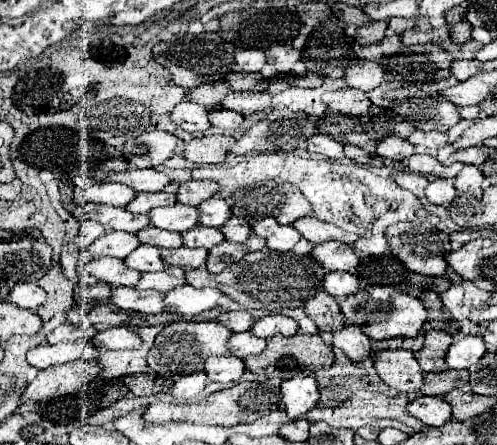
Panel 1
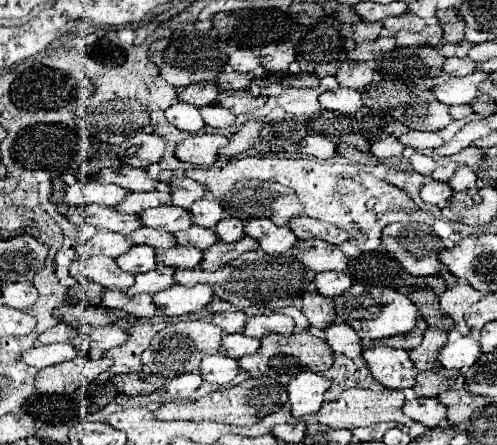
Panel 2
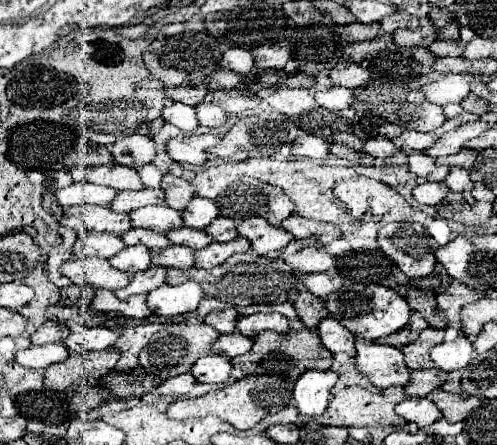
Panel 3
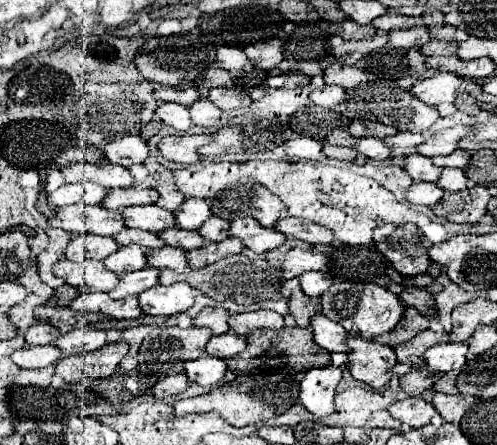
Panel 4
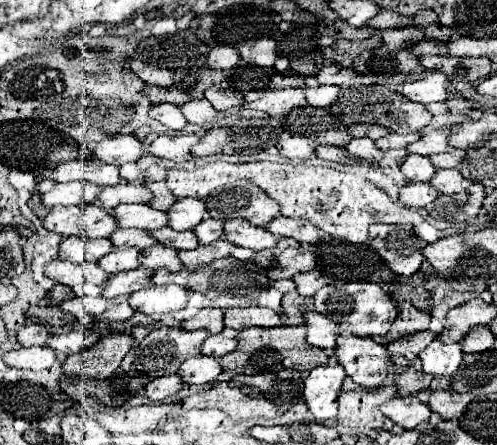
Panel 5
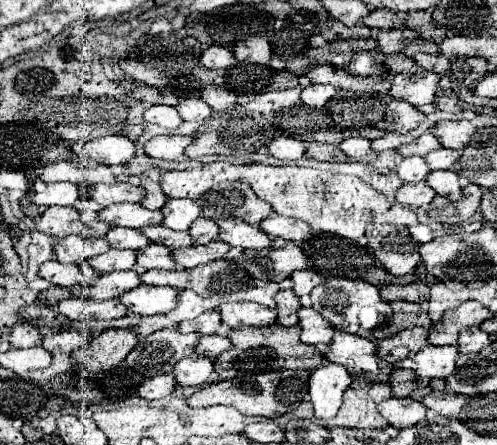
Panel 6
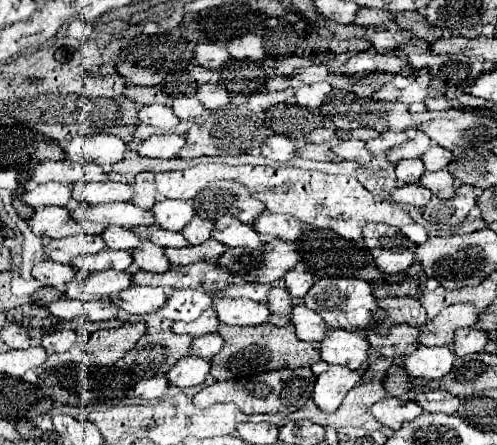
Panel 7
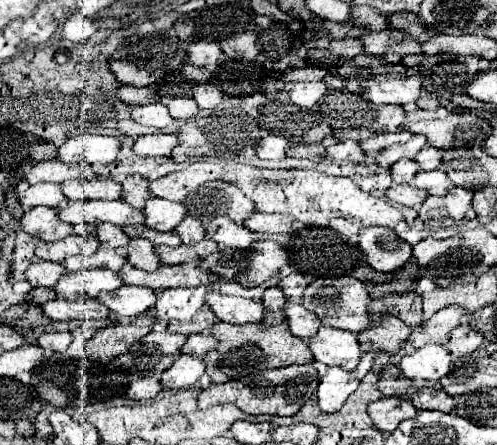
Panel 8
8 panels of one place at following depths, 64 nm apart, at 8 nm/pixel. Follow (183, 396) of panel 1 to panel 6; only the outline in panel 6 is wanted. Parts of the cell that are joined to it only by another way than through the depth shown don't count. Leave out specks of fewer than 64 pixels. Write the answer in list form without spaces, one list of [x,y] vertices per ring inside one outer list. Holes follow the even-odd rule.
[[[162,374],[154,376],[150,380],[144,380],[138,388],[138,396],[146,400],[158,400],[162,396],[168,396],[176,386],[176,380],[172,374]]]

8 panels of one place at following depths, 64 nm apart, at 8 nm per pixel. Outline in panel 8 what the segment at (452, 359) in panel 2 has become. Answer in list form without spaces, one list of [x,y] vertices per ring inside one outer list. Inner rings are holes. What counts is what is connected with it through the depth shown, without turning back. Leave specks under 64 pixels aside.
[[[424,346],[414,354],[406,354],[398,368],[410,380],[440,380],[450,370],[450,352],[444,346]]]

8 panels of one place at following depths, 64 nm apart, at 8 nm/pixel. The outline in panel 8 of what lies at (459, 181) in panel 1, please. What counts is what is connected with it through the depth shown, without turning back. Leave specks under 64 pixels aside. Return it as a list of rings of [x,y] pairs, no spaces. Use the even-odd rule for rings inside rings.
[[[432,170],[432,172],[418,172],[412,184],[428,194],[434,196],[444,196],[450,190],[450,180],[442,170]]]

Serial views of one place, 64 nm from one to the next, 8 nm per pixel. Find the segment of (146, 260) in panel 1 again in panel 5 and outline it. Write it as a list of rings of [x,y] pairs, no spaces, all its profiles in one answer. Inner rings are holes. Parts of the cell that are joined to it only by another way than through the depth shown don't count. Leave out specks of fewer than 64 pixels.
[[[118,248],[118,250],[112,250],[108,256],[102,256],[98,260],[98,266],[108,274],[116,274],[122,270],[138,268],[140,266],[138,256],[140,256],[138,248]]]

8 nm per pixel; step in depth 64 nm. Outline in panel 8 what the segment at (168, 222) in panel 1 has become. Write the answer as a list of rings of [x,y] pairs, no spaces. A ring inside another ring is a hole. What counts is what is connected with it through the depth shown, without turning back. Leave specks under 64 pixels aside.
[[[82,200],[82,202],[66,202],[56,208],[58,218],[66,224],[102,224],[110,222],[116,226],[124,224],[144,224],[142,210],[132,208],[124,200]]]

